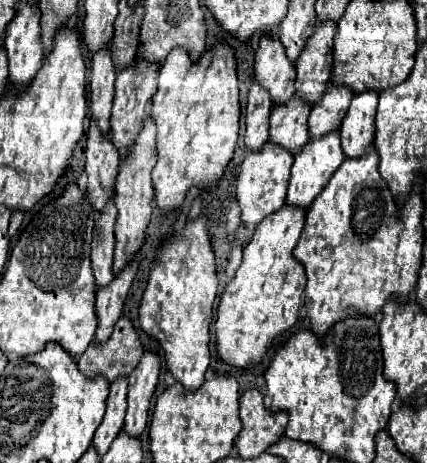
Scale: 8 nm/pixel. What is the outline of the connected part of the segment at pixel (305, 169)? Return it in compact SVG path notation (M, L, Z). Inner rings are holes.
M332 130L330 134L324 134L320 138L310 138L306 146L298 154L294 154L294 164L292 164L292 176L290 176L290 186L288 186L288 204L294 206L304 206L308 208L312 200L322 192L334 170L344 162L342 154L342 144L340 144L340 132Z

